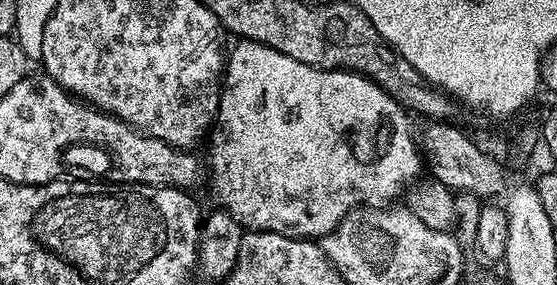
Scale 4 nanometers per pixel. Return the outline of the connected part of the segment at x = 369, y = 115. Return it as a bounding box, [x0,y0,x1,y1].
[209,39,425,238]

